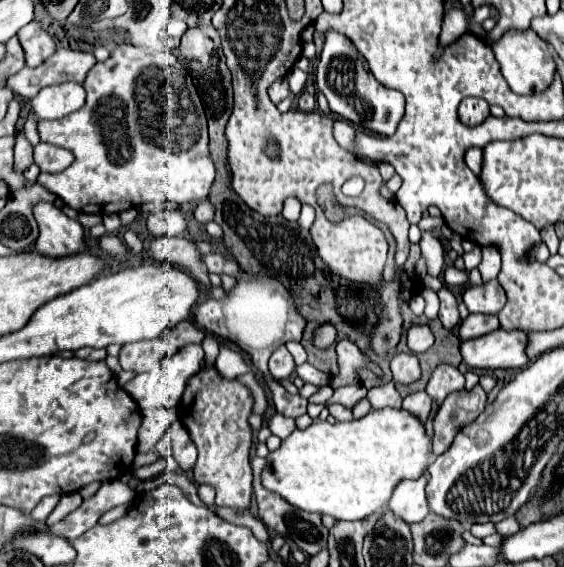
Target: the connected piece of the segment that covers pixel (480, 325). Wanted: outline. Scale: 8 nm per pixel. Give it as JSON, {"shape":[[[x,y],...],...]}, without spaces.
{"shape":[[[468,314],[458,328],[458,336],[460,340],[468,340],[468,338],[478,338],[482,334],[488,334],[492,330],[498,330],[500,322],[496,320],[496,316],[488,316],[488,314]]]}

